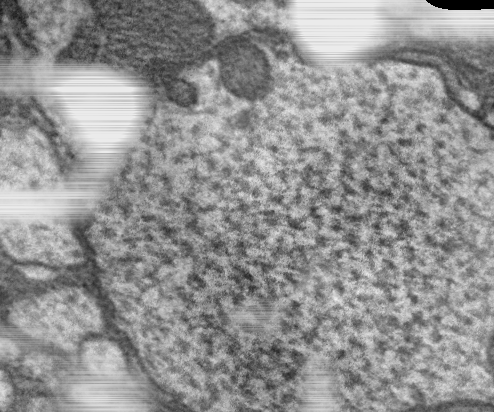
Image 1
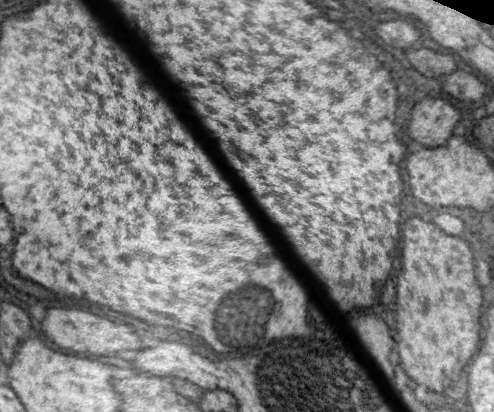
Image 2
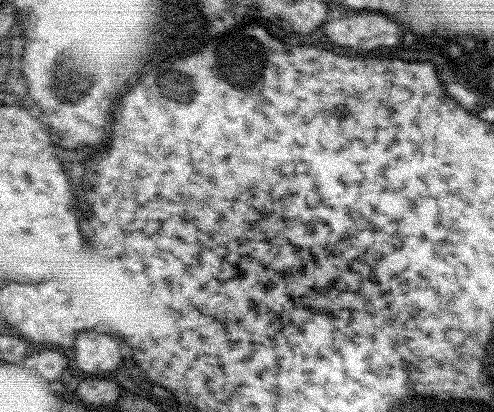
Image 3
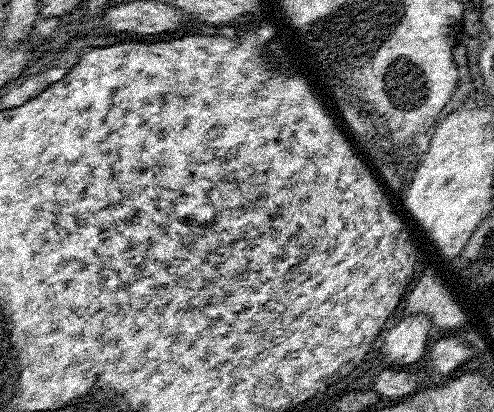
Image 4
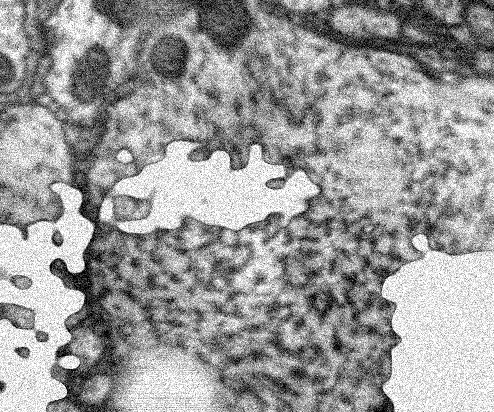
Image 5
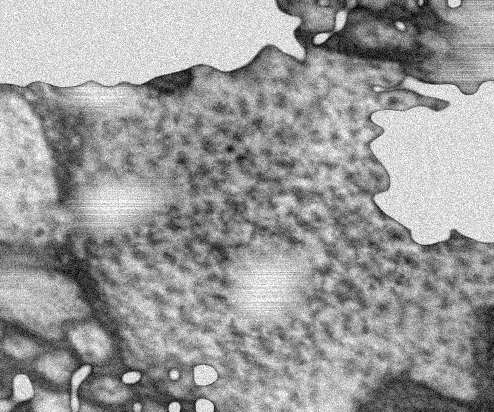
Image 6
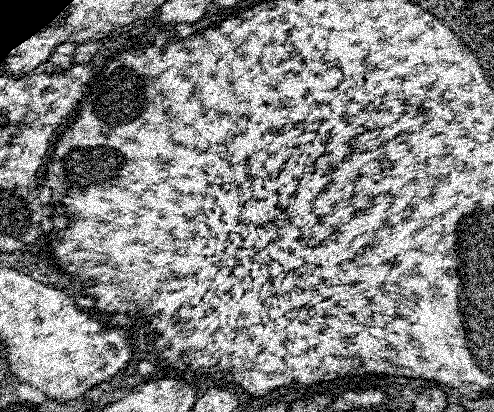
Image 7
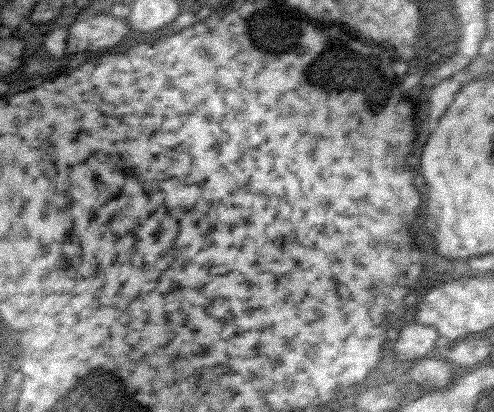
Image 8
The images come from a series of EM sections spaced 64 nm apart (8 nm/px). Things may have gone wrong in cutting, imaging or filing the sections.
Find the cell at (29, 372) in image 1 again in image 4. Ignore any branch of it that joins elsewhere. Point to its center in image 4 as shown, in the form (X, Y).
(447, 354)

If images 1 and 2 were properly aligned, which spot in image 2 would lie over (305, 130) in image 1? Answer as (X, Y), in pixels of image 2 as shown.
(174, 250)

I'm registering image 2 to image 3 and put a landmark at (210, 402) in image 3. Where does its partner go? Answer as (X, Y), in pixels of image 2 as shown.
(341, 53)

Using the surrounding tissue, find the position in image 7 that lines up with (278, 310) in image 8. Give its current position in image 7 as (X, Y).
(279, 300)

